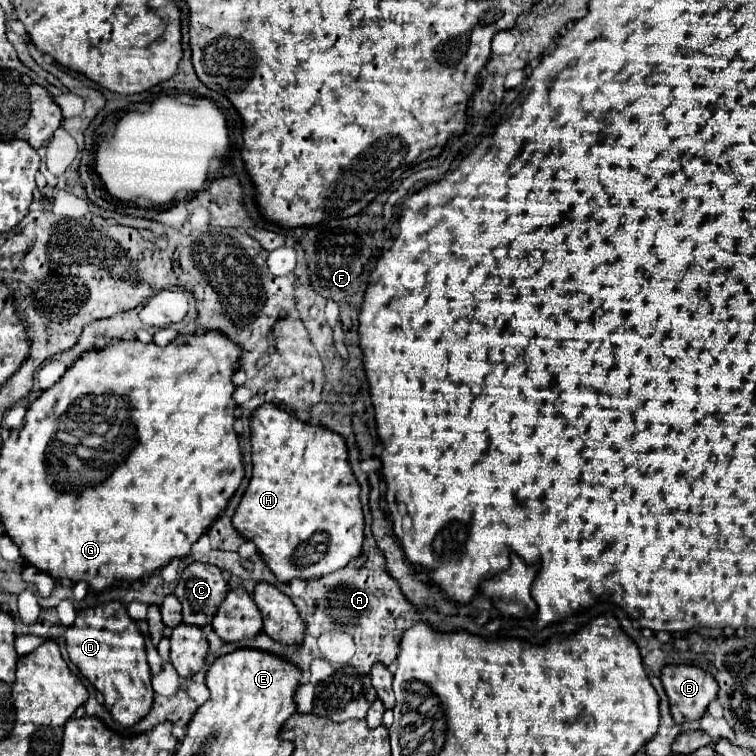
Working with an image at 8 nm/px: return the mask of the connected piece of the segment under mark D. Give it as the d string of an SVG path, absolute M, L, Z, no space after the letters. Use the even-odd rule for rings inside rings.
M112 601L98 609L78 611L76 623L66 629L66 649L70 661L104 695L104 707L116 723L132 727L148 715L154 701L154 689L150 683L144 637L120 601Z

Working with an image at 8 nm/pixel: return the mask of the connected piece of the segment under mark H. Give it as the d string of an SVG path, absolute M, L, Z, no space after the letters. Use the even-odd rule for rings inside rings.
M264 403L264 405L260 405L252 413L252 419L250 419L250 445L252 445L252 465L254 465L252 479L250 479L250 485L248 485L248 489L246 489L246 493L244 493L236 513L232 517L232 525L236 527L236 531L244 539L252 541L258 547L264 563L270 567L270 571L276 575L276 579L280 583L290 583L292 579L306 579L306 581L310 581L310 579L328 575L332 571L338 571L338 569L346 567L348 561L356 559L360 555L362 541L364 541L364 533L362 533L364 531L364 513L362 513L362 505L360 505L360 497L358 497L360 495L360 485L358 485L358 481L356 481L356 477L354 477L354 473L350 469L344 439L340 435L330 435L330 431L326 431L324 427L310 425L310 423L304 423L304 421L296 419L292 413L282 411L276 405L272 405L272 403Z

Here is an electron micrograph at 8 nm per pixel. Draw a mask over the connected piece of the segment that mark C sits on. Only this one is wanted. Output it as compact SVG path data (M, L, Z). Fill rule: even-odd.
M192 563L178 579L174 595L182 603L182 619L186 625L204 627L212 623L214 611L226 599L228 583L224 573L214 565Z

